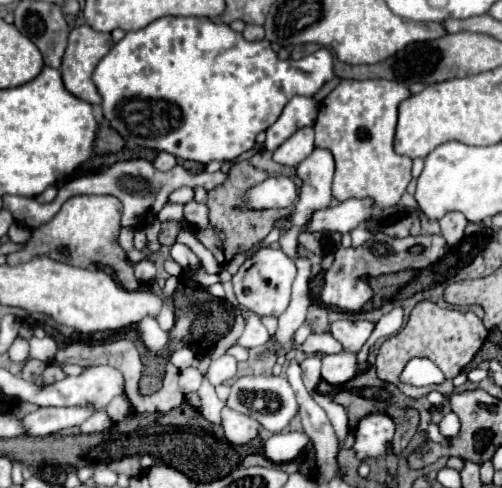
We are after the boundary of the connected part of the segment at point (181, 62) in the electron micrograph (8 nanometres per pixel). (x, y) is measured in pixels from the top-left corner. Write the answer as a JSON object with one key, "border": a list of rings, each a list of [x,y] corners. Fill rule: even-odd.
{"border":[[[162,16],[142,30],[126,32],[92,74],[92,82],[102,96],[104,118],[126,144],[162,150],[180,160],[202,164],[232,160],[248,152],[256,136],[280,118],[280,112],[292,96],[314,96],[332,78],[332,56],[324,48],[300,60],[280,60],[268,40],[248,42],[230,24],[196,16]]]}

